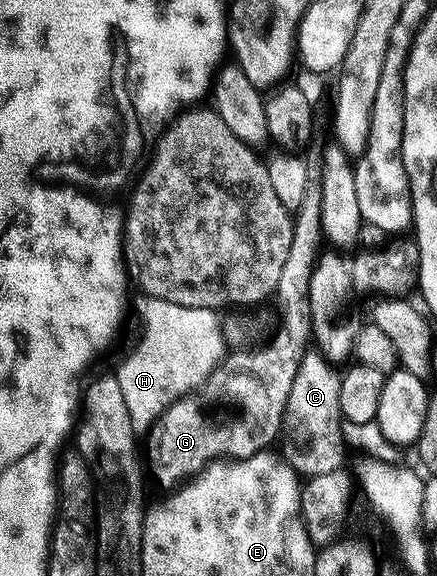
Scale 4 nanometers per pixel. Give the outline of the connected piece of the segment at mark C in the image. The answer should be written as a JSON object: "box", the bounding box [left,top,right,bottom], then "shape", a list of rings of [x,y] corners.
{"box":[287,351,346,478],"shape":[[[318,351],[306,353],[299,364],[288,396],[287,409],[301,420],[308,432],[308,448],[305,454],[292,458],[295,471],[311,478],[341,469],[344,462],[346,443],[342,436],[339,412],[339,373]]]}

